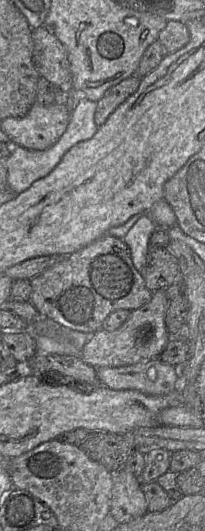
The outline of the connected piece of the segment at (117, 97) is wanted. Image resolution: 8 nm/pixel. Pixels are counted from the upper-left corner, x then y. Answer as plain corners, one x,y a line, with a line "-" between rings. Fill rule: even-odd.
132,75
104,92
103,96
96,102
94,121
98,127
106,122
121,103
137,91
140,81
141,77

